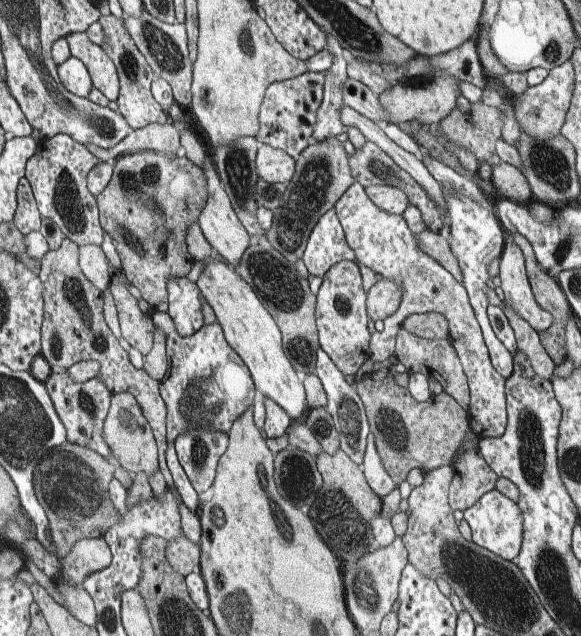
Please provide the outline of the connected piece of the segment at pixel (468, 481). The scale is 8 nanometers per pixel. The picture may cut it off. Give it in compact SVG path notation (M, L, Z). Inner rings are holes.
M478 441L472 450L456 455L452 464L455 466L455 479L451 486L452 509L464 512L495 489L498 477L480 454Z

